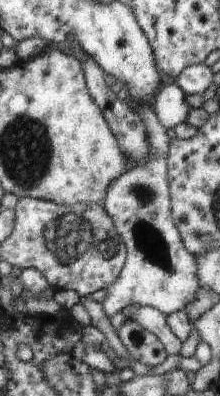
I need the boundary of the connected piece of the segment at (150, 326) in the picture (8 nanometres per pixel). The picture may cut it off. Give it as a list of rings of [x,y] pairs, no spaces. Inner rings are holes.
[[[136,305],[132,311],[129,320],[153,333],[163,343],[169,356],[180,353],[182,342],[169,330],[165,316],[161,311],[147,305]]]

